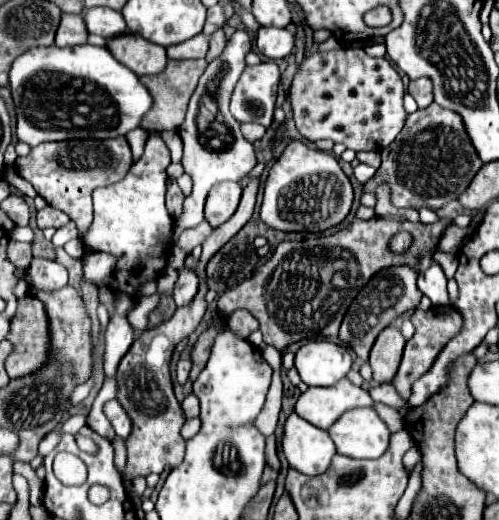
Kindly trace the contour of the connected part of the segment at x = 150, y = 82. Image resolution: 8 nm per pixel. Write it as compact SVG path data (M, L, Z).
M170 60L166 70L156 74L156 76L142 76L142 84L150 90L152 98L154 98L154 106L152 110L142 118L142 128L144 130L177 130L182 122L188 107L188 100L196 90L198 78L204 74L206 70L206 60Z

